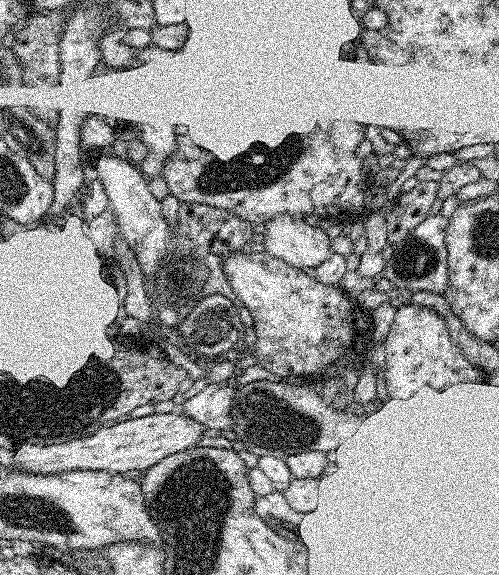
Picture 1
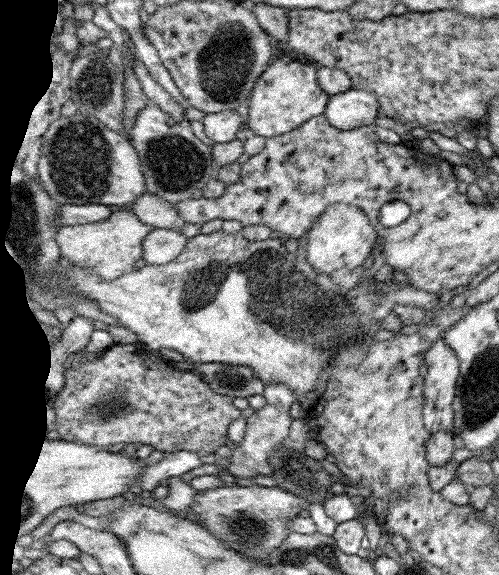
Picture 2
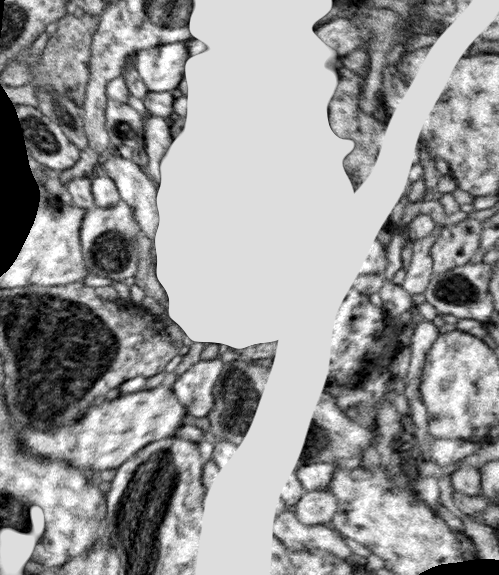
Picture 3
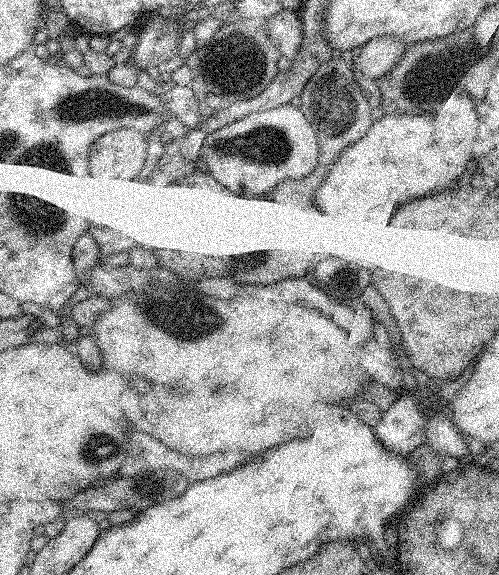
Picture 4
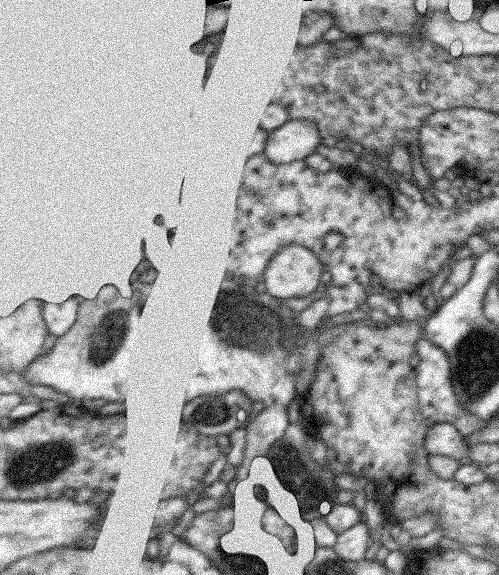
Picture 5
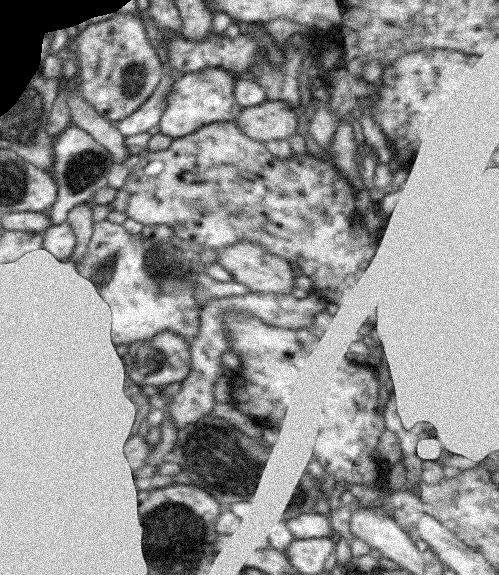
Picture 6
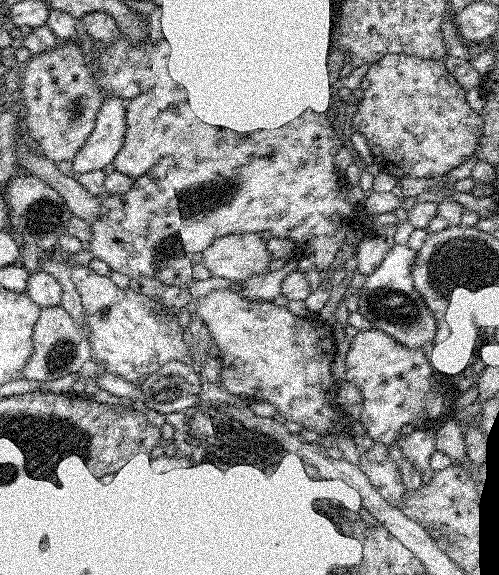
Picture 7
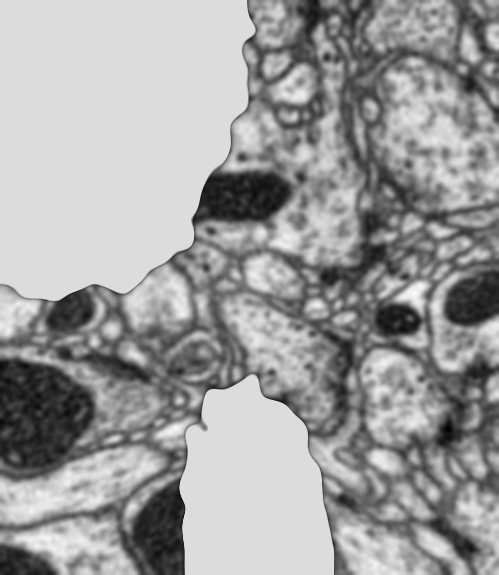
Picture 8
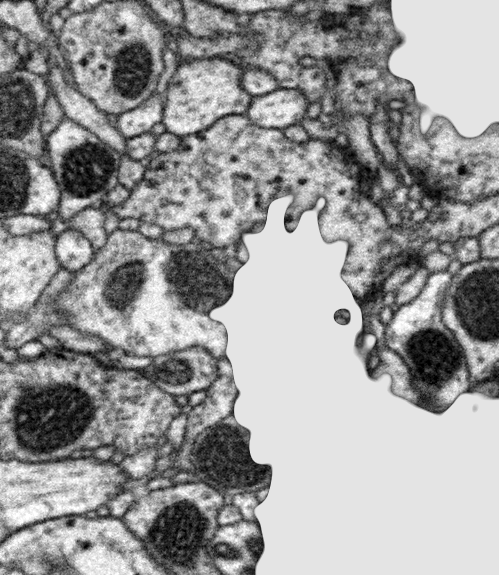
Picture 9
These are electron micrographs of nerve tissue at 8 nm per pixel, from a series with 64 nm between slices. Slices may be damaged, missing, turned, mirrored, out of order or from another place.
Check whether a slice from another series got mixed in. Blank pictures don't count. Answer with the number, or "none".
4

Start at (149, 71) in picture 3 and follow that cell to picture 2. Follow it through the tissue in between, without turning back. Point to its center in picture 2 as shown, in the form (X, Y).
(221, 128)

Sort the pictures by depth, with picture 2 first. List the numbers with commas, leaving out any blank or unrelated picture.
2, 5, 9, 6, 7, 8, 1, 3

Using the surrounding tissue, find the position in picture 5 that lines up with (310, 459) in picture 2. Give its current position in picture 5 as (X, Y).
(307, 467)

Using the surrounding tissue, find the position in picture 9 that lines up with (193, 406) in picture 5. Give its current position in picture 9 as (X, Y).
(155, 364)

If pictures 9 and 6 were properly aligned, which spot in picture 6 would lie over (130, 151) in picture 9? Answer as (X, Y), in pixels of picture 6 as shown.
(124, 150)

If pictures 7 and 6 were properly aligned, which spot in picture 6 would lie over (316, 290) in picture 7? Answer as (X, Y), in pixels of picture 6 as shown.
(361, 340)

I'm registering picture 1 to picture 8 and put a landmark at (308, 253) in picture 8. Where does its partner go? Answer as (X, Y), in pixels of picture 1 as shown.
(320, 201)

